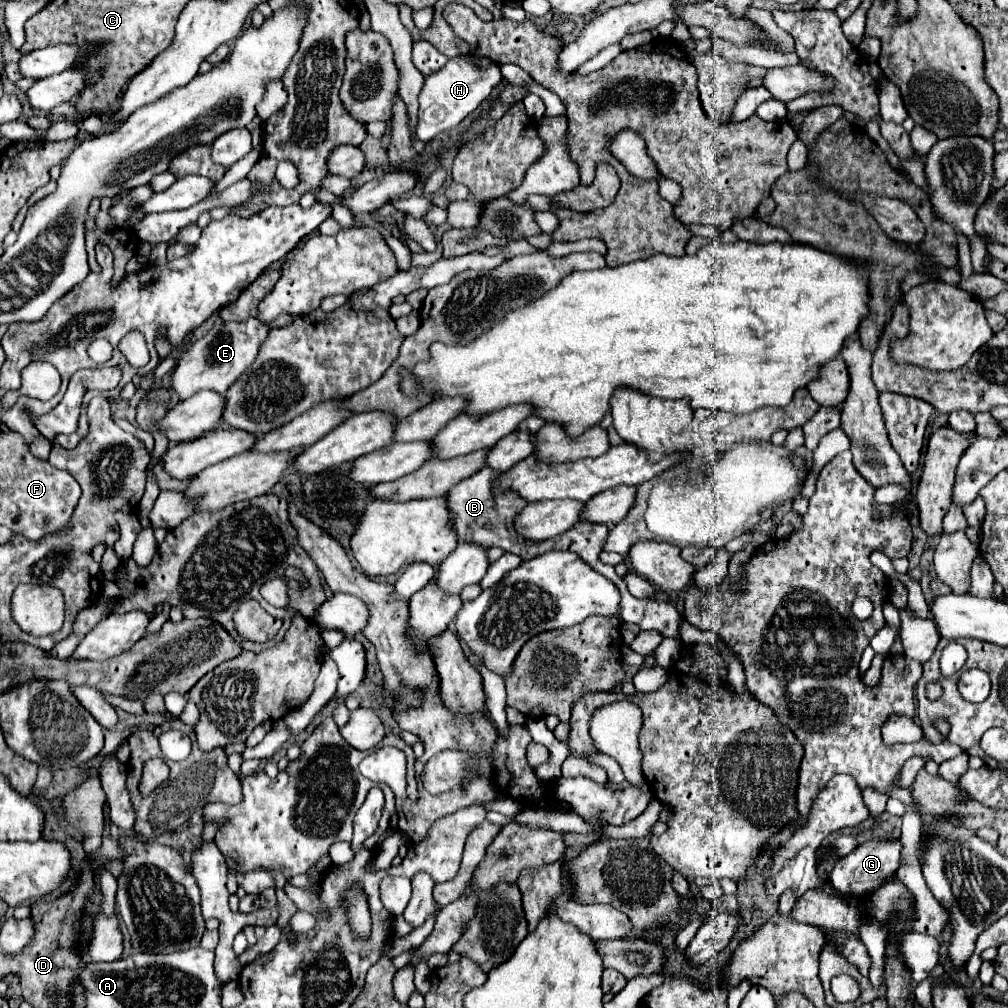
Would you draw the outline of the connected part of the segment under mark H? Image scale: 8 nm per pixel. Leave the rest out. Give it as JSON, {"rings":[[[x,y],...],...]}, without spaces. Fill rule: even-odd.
{"rings":[[[472,56],[452,58],[442,70],[430,74],[418,96],[418,102],[420,102],[418,124],[416,124],[418,140],[428,142],[440,132],[446,132],[458,126],[468,114],[472,114],[482,104],[482,100],[490,96],[490,92],[494,90],[494,86],[500,84],[500,80],[502,80],[502,74],[496,64],[488,68],[474,68]]]}

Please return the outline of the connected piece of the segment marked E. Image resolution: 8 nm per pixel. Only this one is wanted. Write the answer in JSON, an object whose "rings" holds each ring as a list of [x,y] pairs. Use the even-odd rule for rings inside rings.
{"rings":[[[248,318],[244,322],[216,322],[214,328],[194,342],[180,358],[176,370],[172,372],[172,388],[178,392],[180,400],[190,398],[198,390],[214,390],[226,392],[240,374],[246,372],[248,364],[256,360],[260,344],[268,338],[270,326],[260,322],[258,318]]]}

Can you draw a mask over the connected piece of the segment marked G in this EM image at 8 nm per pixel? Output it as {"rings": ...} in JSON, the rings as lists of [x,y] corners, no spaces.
{"rings":[[[874,838],[874,840],[866,840],[862,844],[858,844],[858,848],[854,852],[850,852],[846,858],[842,858],[832,874],[830,874],[830,884],[844,892],[844,894],[852,894],[852,896],[866,896],[870,892],[874,892],[876,888],[880,888],[882,884],[886,884],[892,876],[896,876],[898,868],[902,866],[902,840],[882,840],[882,838]]]}

